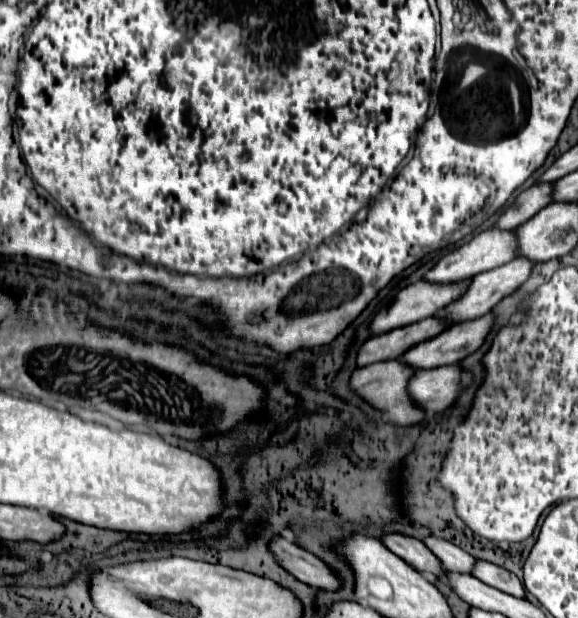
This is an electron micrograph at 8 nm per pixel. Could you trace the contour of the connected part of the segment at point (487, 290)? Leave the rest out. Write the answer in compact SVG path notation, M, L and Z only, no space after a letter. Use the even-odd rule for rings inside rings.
M516 256L514 260L506 262L504 266L498 266L498 268L494 268L494 270L490 270L490 272L478 274L478 278L472 280L468 292L466 292L460 300L456 300L456 302L450 304L448 308L444 308L444 312L438 312L438 316L444 314L444 316L452 318L452 322L458 324L458 322L472 320L472 318L478 318L478 316L482 316L482 314L490 312L502 298L514 294L514 292L528 280L528 276L530 276L534 264L536 264L536 262L530 260L530 258L526 258L526 256Z

